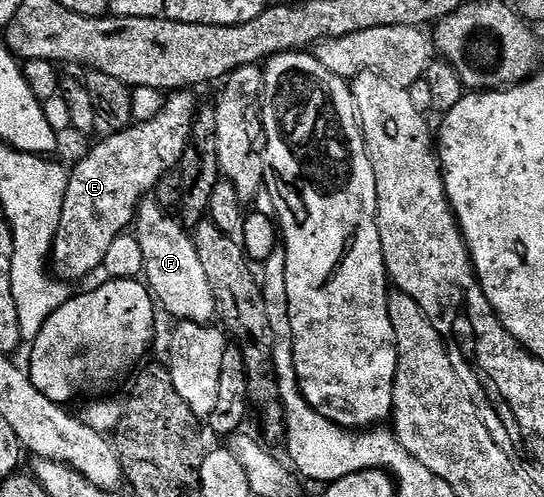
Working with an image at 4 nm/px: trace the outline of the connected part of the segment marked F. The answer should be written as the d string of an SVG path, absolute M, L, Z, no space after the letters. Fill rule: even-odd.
M153 200L143 201L138 207L137 226L140 252L144 252L144 281L157 305L161 309L163 306L174 320L209 323L215 317L212 288L208 288L208 276L204 276L200 256L196 256L194 239L187 227Z

